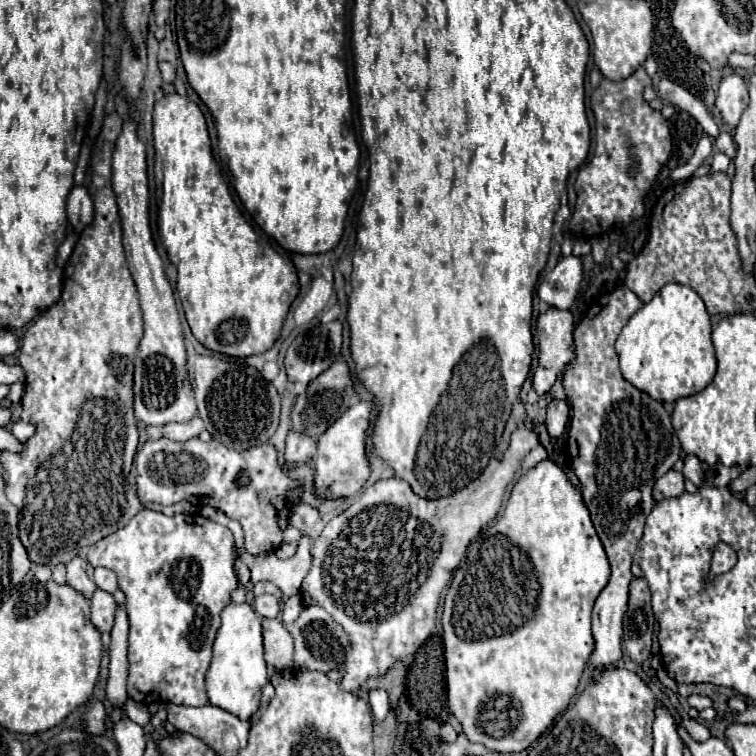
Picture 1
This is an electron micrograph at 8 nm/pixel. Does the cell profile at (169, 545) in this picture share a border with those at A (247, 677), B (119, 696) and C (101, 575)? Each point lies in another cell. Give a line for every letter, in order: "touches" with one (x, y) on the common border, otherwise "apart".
A: touches (211, 652)
B: touches (127, 648)
C: touches (112, 570)

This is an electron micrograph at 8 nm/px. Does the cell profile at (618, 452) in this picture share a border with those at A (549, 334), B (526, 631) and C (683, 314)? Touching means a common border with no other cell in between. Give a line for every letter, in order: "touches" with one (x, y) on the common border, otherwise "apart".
A: touches (573, 347)
B: touches (608, 564)
C: touches (619, 363)

